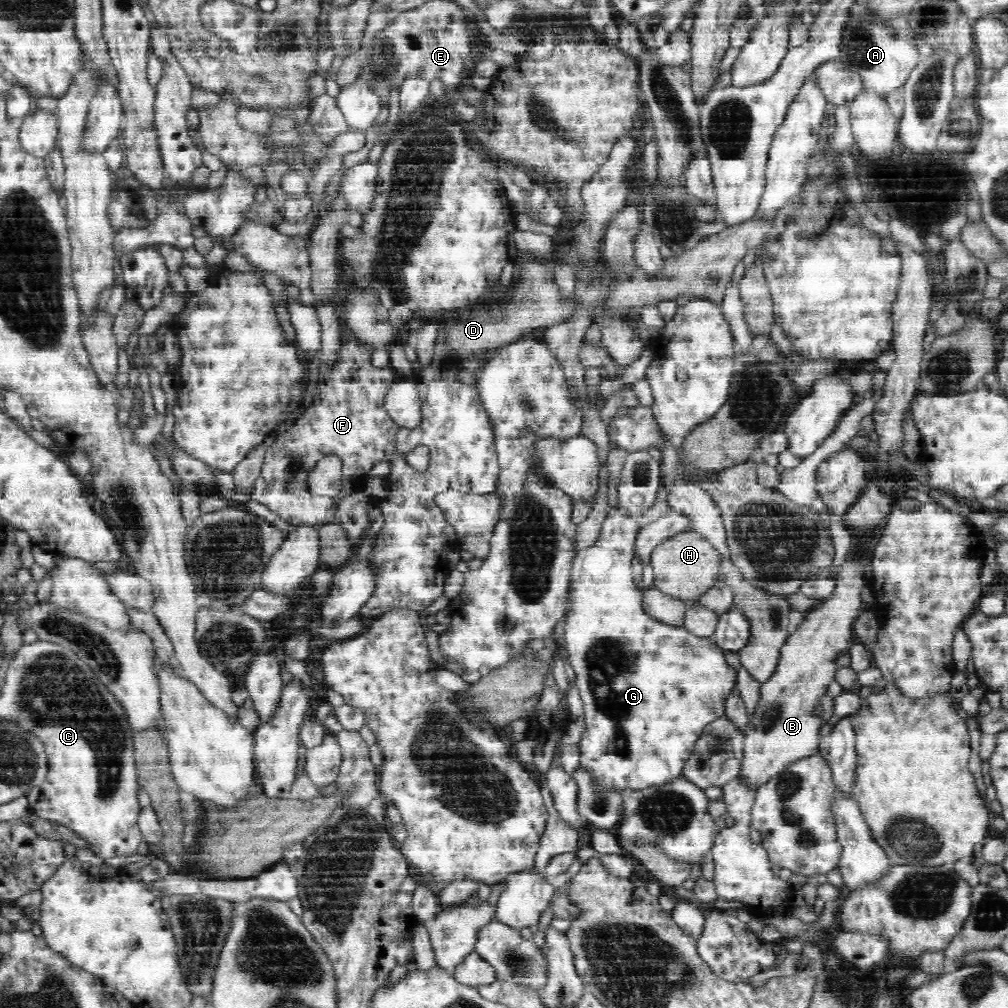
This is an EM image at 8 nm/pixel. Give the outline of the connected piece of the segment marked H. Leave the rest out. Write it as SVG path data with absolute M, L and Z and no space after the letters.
M685 531L670 536L658 546L651 558L654 569L654 587L677 599L696 602L706 590L712 588L721 573L721 555L714 546L695 531Z

